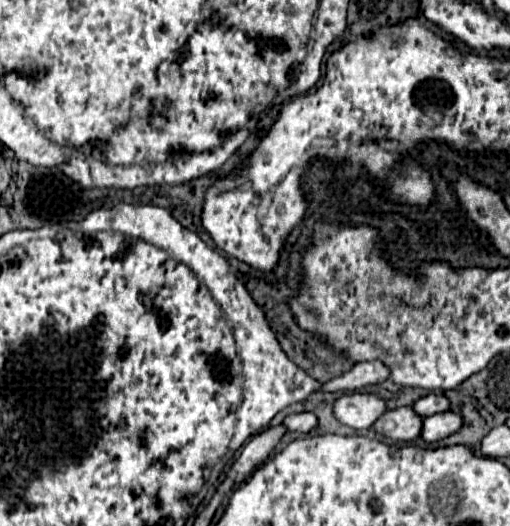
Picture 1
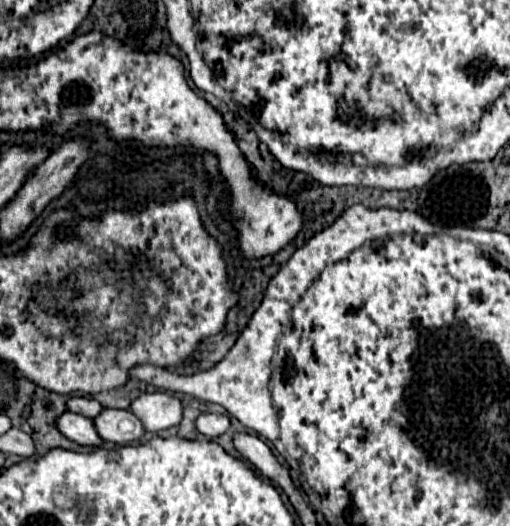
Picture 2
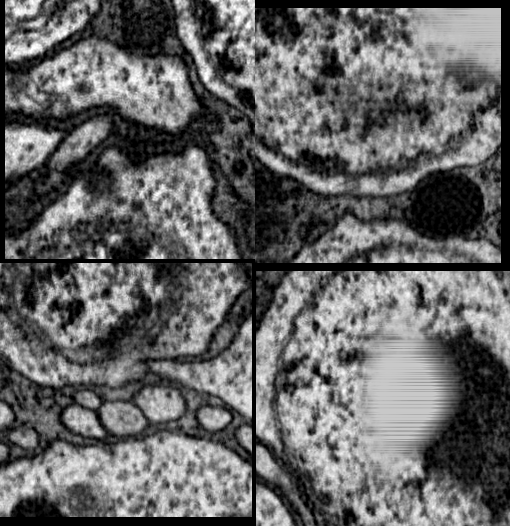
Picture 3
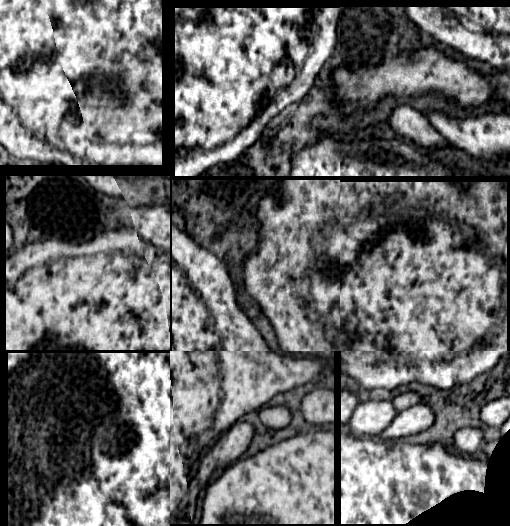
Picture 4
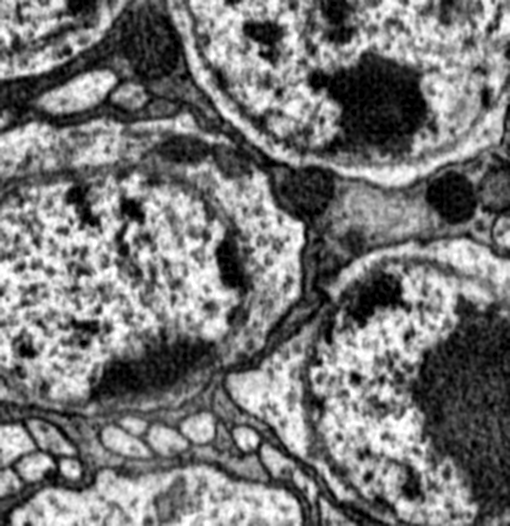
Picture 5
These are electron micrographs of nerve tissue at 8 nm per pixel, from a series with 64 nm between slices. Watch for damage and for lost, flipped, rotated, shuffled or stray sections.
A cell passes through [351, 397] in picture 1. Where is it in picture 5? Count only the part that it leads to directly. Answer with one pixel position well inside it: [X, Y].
[200, 429]

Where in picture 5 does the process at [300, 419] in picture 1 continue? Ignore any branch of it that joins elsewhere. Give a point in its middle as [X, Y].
[246, 439]

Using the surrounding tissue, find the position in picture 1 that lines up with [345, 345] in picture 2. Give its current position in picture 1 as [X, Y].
[164, 345]

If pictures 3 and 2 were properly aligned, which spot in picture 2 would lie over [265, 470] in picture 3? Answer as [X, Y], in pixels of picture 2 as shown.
[265, 463]

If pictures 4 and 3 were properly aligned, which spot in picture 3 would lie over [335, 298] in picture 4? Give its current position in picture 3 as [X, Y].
[168, 295]

